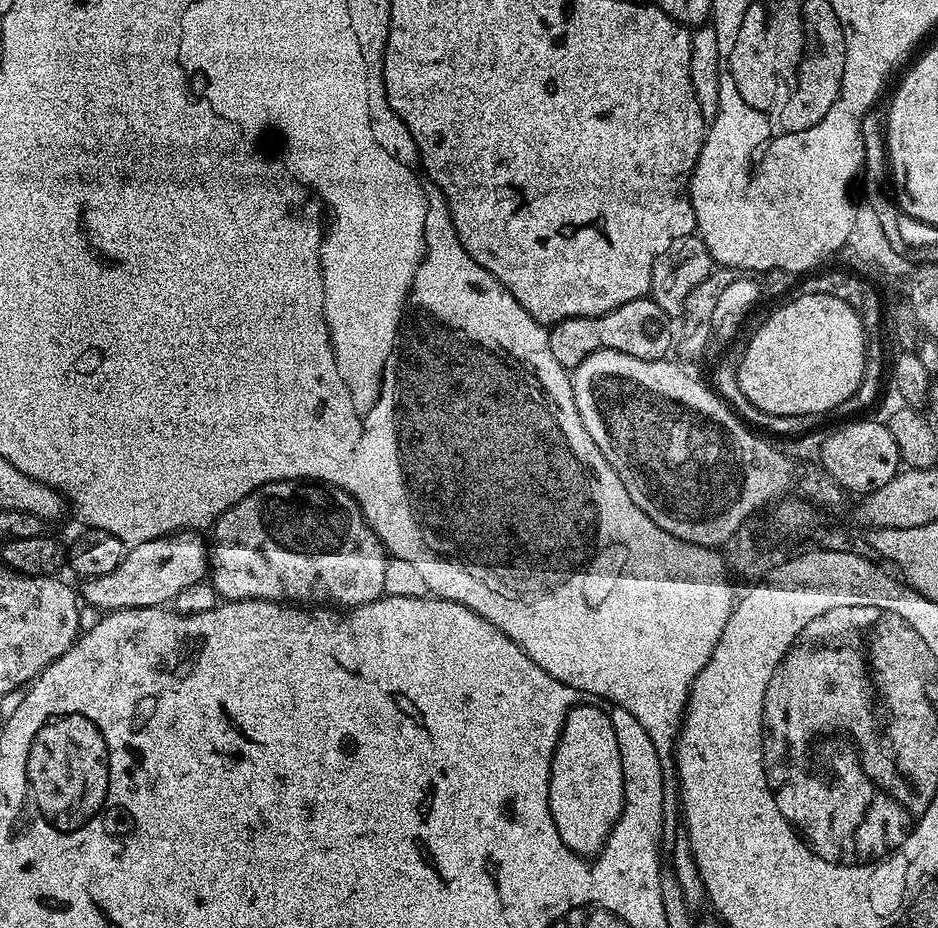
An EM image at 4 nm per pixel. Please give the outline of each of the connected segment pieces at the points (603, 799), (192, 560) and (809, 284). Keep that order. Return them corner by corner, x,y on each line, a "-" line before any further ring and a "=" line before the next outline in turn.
577,703
568,712
548,780
548,808
558,834
569,850
585,858
603,848
624,809
624,771
616,728
606,710
590,704
=
185,530
183,532
171,532
169,536
159,536
150,542
131,545
125,551
122,562
110,570
110,574
102,574
93,580
84,580
79,585
78,592
83,603
92,608
101,608
101,613
117,612
127,608
159,608
167,605
186,586
194,586
201,583
210,572
210,548
199,531
=
837,270
838,272
824,272
821,276
809,275
807,278
809,280
804,280
798,288
799,295
805,296
806,294
830,294
831,296
837,296
843,300
849,301
853,308
856,309
860,314
860,321
864,327
864,334
866,337
866,359
864,361
864,373
862,374
862,382
858,386
858,390
854,390
854,394
850,398
846,398
846,402
842,402
838,409
839,415
842,414
844,418
852,418
857,414
855,412
860,412
863,408
868,408
876,399
880,396
880,379
885,379
886,376
886,360
884,364
884,348
880,345
880,332
882,336
882,296
879,291
871,283
865,282
859,275
849,274
844,270

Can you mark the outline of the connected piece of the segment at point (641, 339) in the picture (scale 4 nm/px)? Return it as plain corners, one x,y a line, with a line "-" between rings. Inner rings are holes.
650,298
626,302
601,316
575,316
548,328
550,354
558,366
569,370
598,350
618,350
643,360
663,360
674,348
674,320
-
669,351
669,353
668,353

